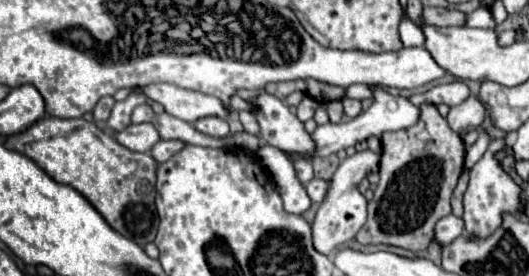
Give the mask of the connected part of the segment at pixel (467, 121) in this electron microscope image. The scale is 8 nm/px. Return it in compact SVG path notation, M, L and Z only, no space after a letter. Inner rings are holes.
M475 96L467 98L459 106L453 106L447 114L447 122L449 122L451 130L457 132L457 134L465 134L469 130L479 128L483 118L485 118L485 108Z

